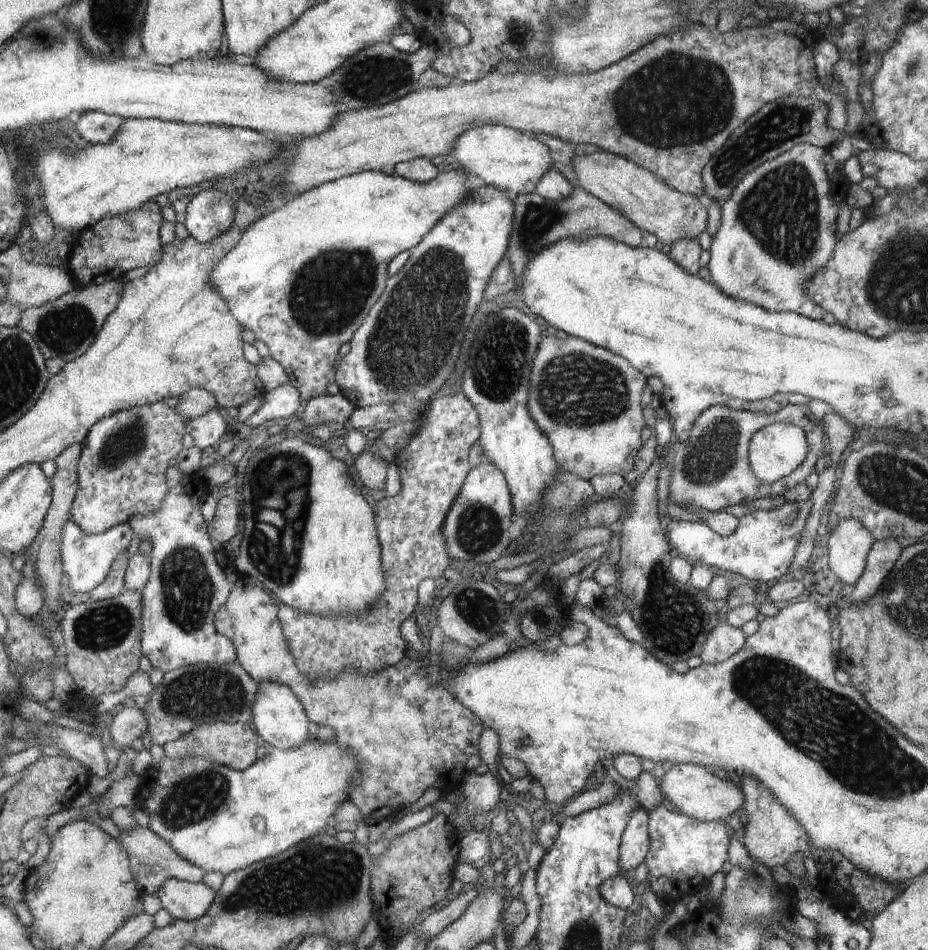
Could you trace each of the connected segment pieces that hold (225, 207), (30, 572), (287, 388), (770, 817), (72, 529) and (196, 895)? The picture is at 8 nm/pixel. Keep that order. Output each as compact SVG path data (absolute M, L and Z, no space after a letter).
M213 188L201 191L190 200L183 223L190 237L210 242L236 224L234 202Z
M26 564L23 569L23 578L15 593L16 611L25 618L33 619L35 614L44 612L43 591L41 586L36 585L34 566Z
M289 382L270 390L266 395L266 402L252 414L244 425L257 429L266 420L271 421L276 418L288 418L300 408L300 391L296 390Z
M744 775L740 778L741 790L745 794L745 806L742 810L746 812L748 823L745 826L746 833L742 839L746 851L751 858L760 860L762 864L769 869L776 866L787 865L790 856L800 854L803 860L806 860L808 854L809 837L806 832L797 823L796 818L788 813L782 804L760 783Z
M70 516L62 528L62 539L60 542L61 562L65 585L72 589L72 592L90 593L94 591L110 573L114 560L129 548L133 538L132 528L127 523L121 523L107 532L98 535L90 535Z
M169 879L157 896L174 919L196 921L211 908L216 891L203 883Z

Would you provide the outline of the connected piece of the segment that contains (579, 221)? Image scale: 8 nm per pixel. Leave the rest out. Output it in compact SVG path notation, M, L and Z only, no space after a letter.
M583 188L572 189L572 196L552 202L542 198L538 193L517 195L514 201L514 220L508 240L505 257L512 260L512 276L522 282L526 262L532 260L540 250L568 238L588 238L588 236L606 236L612 240L623 242L630 248L638 247L642 242L643 232L636 228L630 220L626 220L615 208L604 204L603 200L592 196Z

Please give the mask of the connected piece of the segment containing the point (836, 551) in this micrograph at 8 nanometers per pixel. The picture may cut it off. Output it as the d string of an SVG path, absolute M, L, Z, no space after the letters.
M855 519L839 521L839 524L831 532L825 563L834 573L839 586L855 586L864 573L867 555L875 541Z

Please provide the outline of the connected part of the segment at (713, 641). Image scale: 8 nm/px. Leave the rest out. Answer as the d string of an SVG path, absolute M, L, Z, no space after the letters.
M728 622L720 623L706 640L699 657L703 663L725 662L745 646L744 632Z

